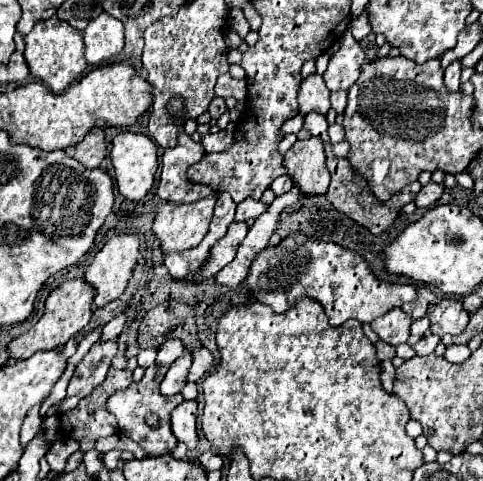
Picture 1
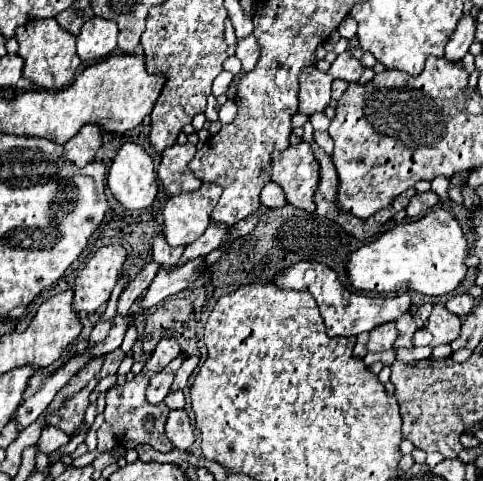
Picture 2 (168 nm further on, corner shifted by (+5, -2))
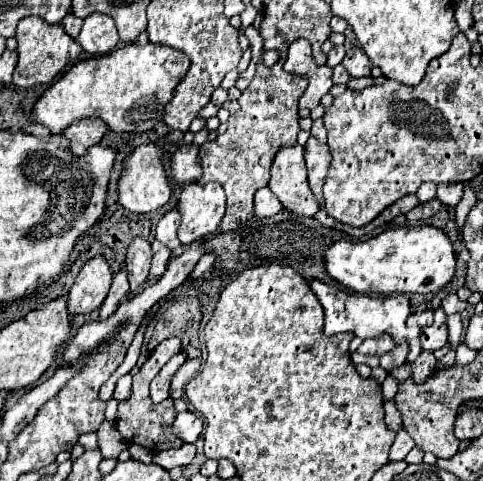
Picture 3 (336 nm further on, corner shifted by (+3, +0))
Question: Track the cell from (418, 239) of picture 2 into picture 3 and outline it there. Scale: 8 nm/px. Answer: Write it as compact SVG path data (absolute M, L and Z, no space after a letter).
M433 225L387 229L361 243L337 241L325 253L327 273L357 293L437 293L455 277L457 255L449 235Z

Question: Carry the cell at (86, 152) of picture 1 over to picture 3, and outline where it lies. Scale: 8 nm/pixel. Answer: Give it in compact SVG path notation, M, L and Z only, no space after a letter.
M83 119L83 121L77 121L73 125L69 125L63 135L69 139L71 143L71 153L81 157L85 155L85 151L91 147L91 145L97 145L103 135L107 131L107 125L101 121L101 119Z

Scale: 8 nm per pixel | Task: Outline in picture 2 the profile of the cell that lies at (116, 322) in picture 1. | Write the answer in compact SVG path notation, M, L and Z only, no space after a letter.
M151 261L151 263L147 263L139 273L137 273L137 277L135 279L131 279L129 281L129 285L127 285L127 289L121 293L121 297L119 297L119 313L127 313L129 311L129 307L147 291L147 287L151 285L151 281L153 281L153 277L157 275L157 271L161 269L161 265L159 263L155 263L155 261Z

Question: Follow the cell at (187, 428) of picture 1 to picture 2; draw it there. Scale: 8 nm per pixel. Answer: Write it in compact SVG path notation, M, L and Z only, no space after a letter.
M175 409L169 413L165 433L167 433L167 439L181 451L187 451L195 441L191 419L183 409Z

